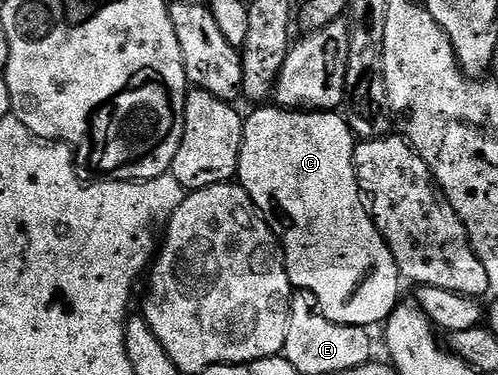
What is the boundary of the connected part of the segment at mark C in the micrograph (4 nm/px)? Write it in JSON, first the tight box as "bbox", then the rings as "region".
{"bbox":[237,105,403,329],"region":[[[261,105],[254,111],[257,112],[250,119],[248,116],[244,120],[245,128],[243,129],[243,141],[241,142],[241,156],[237,166],[237,179],[239,180],[239,186],[249,194],[251,201],[256,205],[258,211],[265,216],[269,228],[277,236],[281,249],[285,252],[285,268],[289,274],[289,282],[298,292],[308,293],[312,296],[317,310],[327,317],[327,321],[366,329],[373,329],[376,323],[377,326],[384,324],[385,320],[389,318],[389,314],[399,306],[399,300],[402,298],[400,295],[403,280],[401,270],[397,268],[395,257],[389,246],[385,244],[385,238],[381,236],[379,229],[373,224],[372,214],[362,196],[361,186],[355,173],[355,136],[353,130],[349,127],[349,122],[345,120],[344,114],[337,111],[286,109],[276,105]]]}

